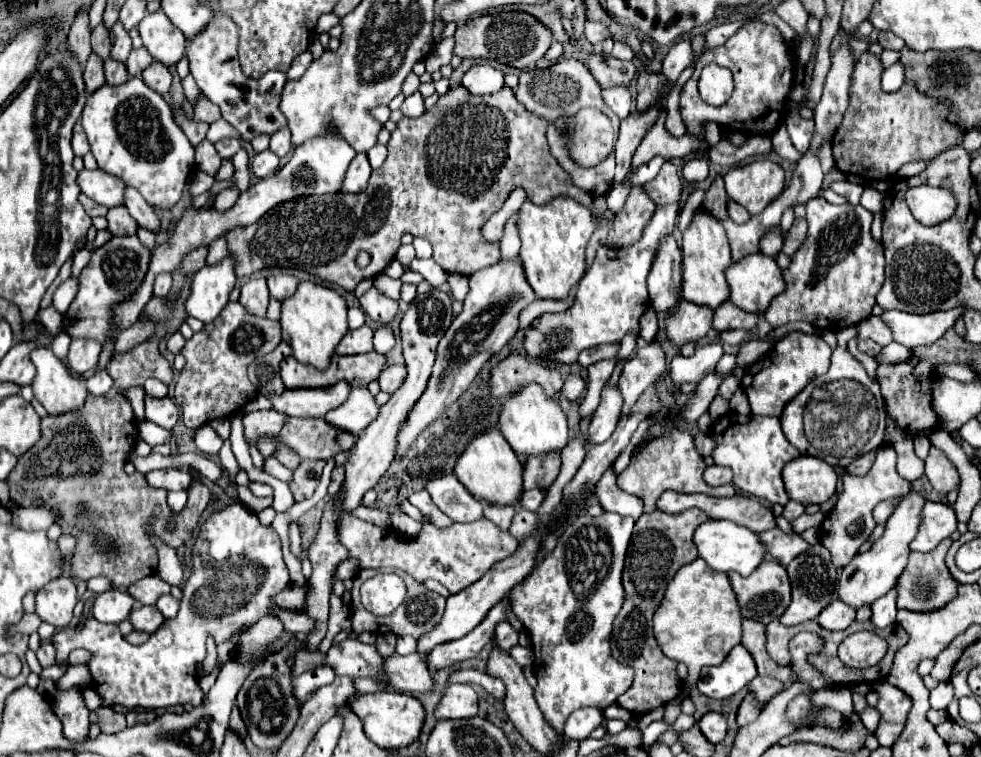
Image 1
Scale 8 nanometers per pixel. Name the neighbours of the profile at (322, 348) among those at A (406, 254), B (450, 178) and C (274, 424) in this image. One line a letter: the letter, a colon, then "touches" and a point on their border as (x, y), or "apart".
A: apart
B: touches (330, 285)
C: apart

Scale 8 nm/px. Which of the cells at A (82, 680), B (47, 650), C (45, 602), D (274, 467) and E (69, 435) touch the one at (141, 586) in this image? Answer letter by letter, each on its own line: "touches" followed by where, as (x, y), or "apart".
A: apart
B: apart
C: apart
D: apart
E: touches (140, 579)

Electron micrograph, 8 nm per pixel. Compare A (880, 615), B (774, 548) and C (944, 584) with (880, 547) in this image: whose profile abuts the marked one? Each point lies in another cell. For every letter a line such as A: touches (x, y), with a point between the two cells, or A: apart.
A: touches (881, 596)
B: apart
C: touches (902, 570)

